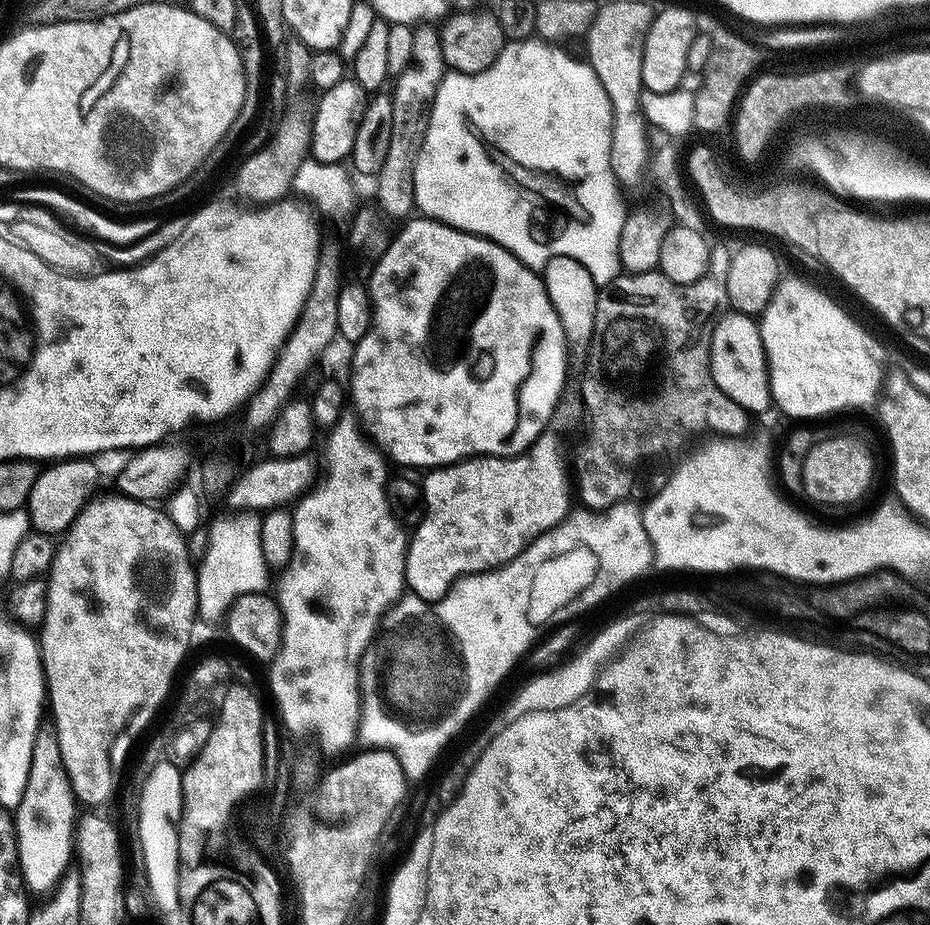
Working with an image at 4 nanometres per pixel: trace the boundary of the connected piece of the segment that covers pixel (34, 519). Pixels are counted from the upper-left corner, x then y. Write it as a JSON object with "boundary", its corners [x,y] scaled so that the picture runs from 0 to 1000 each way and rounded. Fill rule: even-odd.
{"boundary":[[[91,494],[74,495],[47,507],[40,514],[28,542],[31,568],[38,575],[62,579],[71,575],[82,562],[83,556],[100,539],[108,510],[100,496]]]}

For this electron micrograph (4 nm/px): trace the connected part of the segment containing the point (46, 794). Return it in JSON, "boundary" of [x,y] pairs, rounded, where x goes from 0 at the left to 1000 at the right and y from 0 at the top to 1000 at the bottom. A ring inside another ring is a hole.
{"boundary":[[[44,790],[39,797],[37,815],[32,822],[32,837],[28,841],[28,854],[24,854],[24,867],[15,876],[17,914],[22,929],[22,946],[31,965],[55,965],[74,942],[80,930],[80,905],[84,888],[84,866],[77,856],[71,828],[67,824],[67,811],[62,811],[60,792]]]}

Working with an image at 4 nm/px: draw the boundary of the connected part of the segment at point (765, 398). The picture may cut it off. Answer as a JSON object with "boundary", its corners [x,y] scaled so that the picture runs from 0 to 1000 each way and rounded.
{"boundary":[[[783,335],[766,354],[763,398],[772,422],[805,448],[820,448],[831,440],[830,411],[826,406],[826,384],[819,374],[816,349],[801,337]]]}

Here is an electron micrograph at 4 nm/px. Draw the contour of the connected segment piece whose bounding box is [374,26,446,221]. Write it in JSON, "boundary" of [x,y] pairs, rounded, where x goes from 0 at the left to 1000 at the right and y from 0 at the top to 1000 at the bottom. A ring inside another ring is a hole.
{"boundary":[[[452,28],[446,31],[443,70],[431,82],[425,83],[420,92],[423,95],[419,95],[422,106],[419,158],[415,161],[411,184],[402,191],[402,199],[404,199],[402,221],[414,235],[417,232],[422,238],[433,239],[442,235],[447,225],[445,179],[449,175],[449,162],[454,162],[454,154],[458,149],[460,129],[465,122],[465,111],[469,105],[470,94],[480,77],[473,49],[474,36],[469,30],[468,32],[465,30],[468,29]]]}

